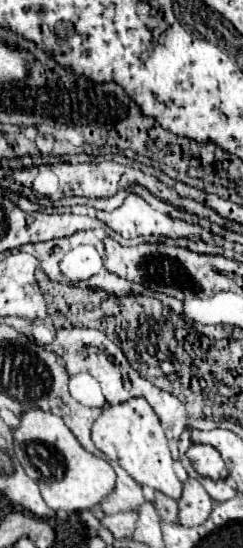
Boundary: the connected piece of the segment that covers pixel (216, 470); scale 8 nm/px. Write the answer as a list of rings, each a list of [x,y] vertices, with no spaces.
[[[192,444],[190,450],[186,452],[186,456],[190,458],[194,470],[200,476],[210,478],[210,480],[220,480],[226,476],[224,460],[216,448],[204,446],[204,444]]]

